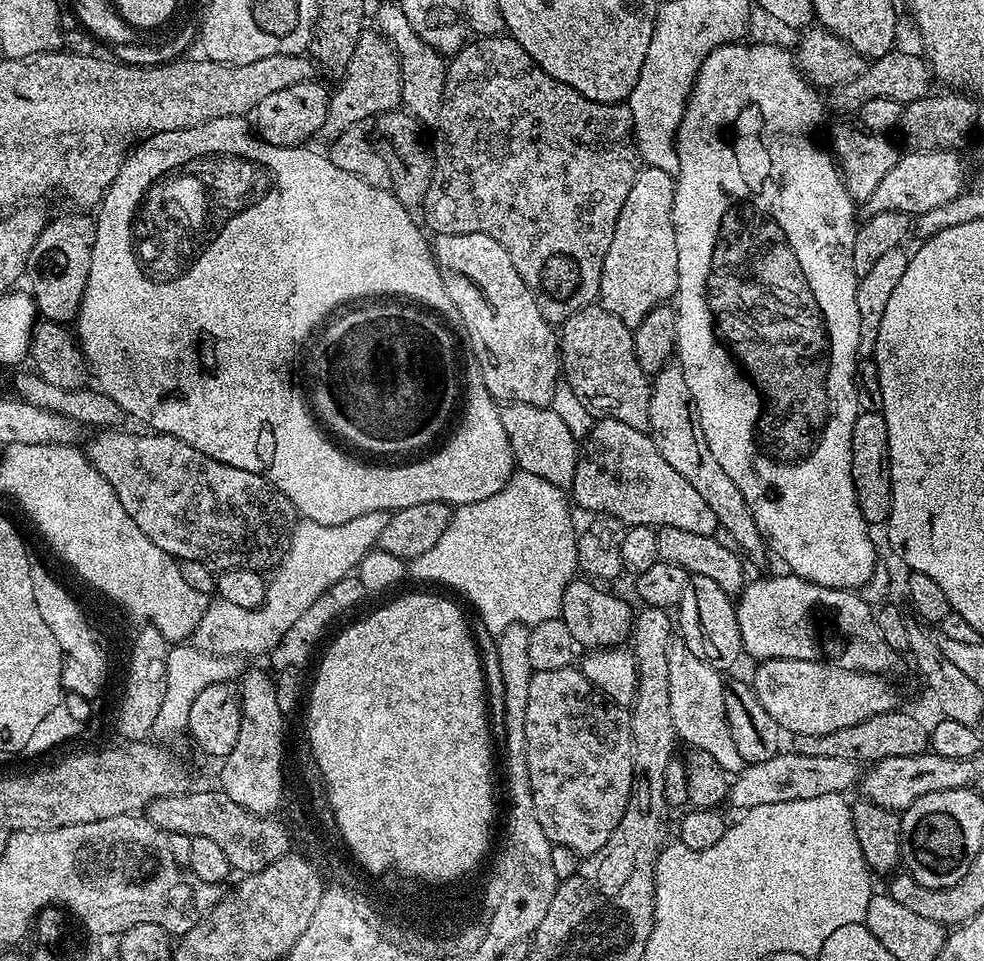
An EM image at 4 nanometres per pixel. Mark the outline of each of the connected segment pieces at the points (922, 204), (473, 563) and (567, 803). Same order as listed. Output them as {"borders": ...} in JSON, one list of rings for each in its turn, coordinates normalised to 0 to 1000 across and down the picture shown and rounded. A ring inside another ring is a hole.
{"borders":[[[[968,155],[925,156],[918,159],[909,177],[904,177],[904,181],[896,185],[896,189],[889,195],[882,208],[877,209],[877,220],[879,216],[882,225],[897,221],[917,221],[924,225],[932,225],[972,206],[981,195],[980,175],[972,159]]],[[[523,490],[516,499],[514,506],[505,514],[499,515],[498,518],[492,518],[489,522],[474,523],[466,525],[459,535],[457,543],[454,545],[453,553],[449,559],[445,560],[445,564],[433,573],[426,578],[425,581],[416,584],[415,597],[429,606],[443,606],[451,608],[465,616],[467,616],[485,635],[490,643],[493,653],[500,662],[505,662],[516,650],[534,649],[537,652],[546,650],[547,647],[564,645],[570,637],[571,618],[574,617],[575,610],[579,605],[584,602],[588,587],[586,585],[586,566],[585,560],[587,557],[586,550],[583,552],[583,543],[579,535],[581,532],[580,523],[570,508],[563,506],[562,503],[556,502],[553,497],[548,497],[545,493],[538,491]]],[[[582,693],[571,697],[551,697],[542,699],[539,706],[539,727],[535,734],[535,776],[537,777],[537,804],[539,805],[539,826],[543,835],[543,847],[547,851],[547,860],[551,860],[551,868],[561,879],[577,880],[589,892],[603,891],[616,876],[620,876],[620,868],[628,864],[628,855],[632,855],[632,847],[636,847],[636,839],[642,825],[642,761],[640,760],[640,741],[637,736],[619,730],[606,715],[595,706],[588,694]]]]}

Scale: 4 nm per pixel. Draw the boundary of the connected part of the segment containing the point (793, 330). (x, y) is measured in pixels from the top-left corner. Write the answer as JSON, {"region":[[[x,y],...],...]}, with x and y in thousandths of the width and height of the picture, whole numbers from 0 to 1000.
{"region":[[[745,44],[745,45],[743,45],[743,46],[735,46],[735,47],[734,47],[734,48],[730,48],[730,49],[729,49],[729,50],[727,50],[727,51],[726,51],[726,52],[725,52],[725,53],[724,53],[724,54],[723,54],[723,55],[722,55],[722,57],[720,57],[720,58],[718,58],[718,59],[717,59],[717,61],[715,61],[715,63],[714,63],[714,65],[713,65],[713,66],[711,66],[711,72],[710,72],[710,73],[709,73],[709,77],[708,77],[708,78],[707,78],[707,84],[706,84],[706,85],[705,85],[705,89],[704,89],[704,91],[703,91],[703,98],[702,98],[702,100],[700,100],[700,101],[699,101],[699,109],[698,109],[698,110],[697,110],[697,114],[696,114],[696,116],[695,116],[695,118],[694,118],[694,119],[693,119],[693,127],[692,127],[692,128],[691,128],[691,130],[690,130],[690,131],[689,131],[689,135],[688,135],[688,136],[687,136],[687,159],[688,159],[688,160],[689,160],[689,164],[690,164],[690,165],[691,165],[691,177],[690,177],[690,179],[688,179],[688,180],[686,180],[686,183],[685,183],[685,186],[686,186],[686,188],[687,188],[687,201],[686,201],[686,202],[685,202],[685,214],[684,214],[684,215],[683,215],[683,230],[684,230],[684,231],[685,231],[685,235],[686,235],[686,236],[687,236],[687,251],[688,251],[688,252],[689,252],[689,298],[688,298],[688,299],[687,299],[687,307],[686,307],[686,309],[685,309],[685,319],[686,319],[686,323],[687,323],[687,364],[686,364],[686,369],[687,369],[687,370],[688,370],[688,371],[689,371],[689,378],[690,378],[690,380],[691,380],[691,384],[693,384],[693,385],[694,385],[694,387],[695,387],[695,388],[696,388],[696,389],[697,389],[697,398],[698,398],[698,399],[699,399],[699,400],[700,400],[700,402],[701,402],[701,410],[705,410],[705,418],[706,418],[706,419],[707,419],[707,421],[708,421],[708,422],[709,422],[709,435],[710,435],[710,436],[711,436],[711,438],[712,438],[712,439],[713,439],[713,452],[717,452],[717,464],[722,464],[722,472],[726,472],[726,478],[727,478],[727,479],[729,479],[729,481],[730,481],[730,485],[734,485],[734,489],[738,489],[738,494],[739,494],[739,495],[741,495],[741,496],[742,496],[742,502],[746,502],[746,506],[750,506],[750,510],[754,510],[754,518],[758,518],[758,527],[762,527],[762,535],[766,535],[766,543],[767,543],[767,544],[768,544],[768,546],[769,546],[769,547],[770,547],[770,552],[771,552],[771,553],[772,553],[772,554],[773,554],[773,555],[774,555],[774,557],[775,557],[775,558],[776,558],[776,560],[777,560],[777,563],[778,563],[778,566],[779,566],[779,569],[780,569],[780,570],[782,570],[782,571],[783,571],[783,574],[784,574],[784,578],[785,578],[785,574],[786,574],[786,576],[787,576],[787,578],[789,578],[789,579],[790,579],[790,581],[791,581],[791,582],[793,582],[793,583],[794,583],[794,585],[795,585],[795,586],[797,586],[797,587],[798,587],[798,589],[799,589],[799,590],[797,590],[797,591],[798,591],[798,592],[800,592],[800,594],[801,594],[801,595],[802,595],[802,596],[804,596],[804,597],[806,597],[806,598],[807,598],[807,599],[813,599],[813,600],[814,600],[814,601],[816,601],[816,602],[819,602],[819,604],[821,604],[821,605],[823,605],[823,606],[824,606],[824,607],[829,607],[829,608],[830,608],[830,609],[831,609],[831,610],[837,610],[837,611],[843,611],[843,612],[855,612],[855,613],[865,613],[865,614],[874,614],[874,613],[876,613],[876,612],[877,612],[877,611],[878,611],[878,608],[879,608],[879,607],[880,607],[880,606],[881,606],[881,604],[882,604],[882,602],[884,602],[884,601],[885,601],[885,597],[886,597],[886,594],[887,594],[887,592],[888,592],[888,591],[889,591],[889,589],[890,589],[890,587],[891,587],[891,586],[892,586],[892,580],[890,580],[890,570],[889,570],[889,568],[888,568],[888,567],[886,567],[886,558],[885,558],[885,556],[884,556],[884,555],[882,555],[882,553],[884,553],[884,546],[883,546],[883,545],[882,545],[882,544],[881,544],[881,542],[879,542],[879,541],[878,541],[878,539],[877,539],[877,537],[876,537],[876,533],[875,533],[875,531],[873,531],[873,527],[872,527],[872,522],[871,522],[871,521],[870,521],[870,512],[869,512],[869,506],[868,506],[868,502],[867,502],[867,501],[866,501],[866,499],[865,499],[865,450],[866,450],[866,448],[867,448],[867,447],[868,447],[868,439],[869,439],[869,437],[870,437],[870,433],[871,433],[871,432],[873,432],[873,431],[874,431],[874,430],[875,430],[875,427],[874,427],[874,424],[873,424],[873,422],[872,422],[872,414],[871,414],[871,413],[870,413],[870,376],[871,376],[871,374],[872,374],[872,352],[873,352],[873,351],[874,351],[874,336],[873,336],[873,335],[872,335],[872,310],[871,310],[871,309],[870,309],[870,292],[871,292],[871,290],[872,290],[872,288],[871,288],[871,286],[870,286],[870,283],[869,283],[869,281],[868,281],[868,280],[866,280],[866,278],[867,278],[867,277],[868,277],[868,248],[869,248],[869,247],[870,247],[870,239],[871,239],[871,236],[872,236],[872,228],[871,228],[871,229],[870,229],[870,216],[871,216],[871,213],[870,213],[870,212],[869,212],[869,211],[868,211],[868,209],[867,209],[867,207],[866,207],[866,204],[865,204],[865,203],[864,203],[864,201],[863,201],[863,200],[862,200],[862,199],[861,199],[861,198],[860,198],[860,194],[859,194],[859,193],[858,193],[858,184],[857,184],[857,183],[855,183],[855,181],[854,181],[854,176],[853,176],[853,175],[851,175],[851,174],[850,174],[850,168],[849,168],[849,165],[848,165],[848,163],[847,163],[847,161],[846,161],[846,159],[845,159],[845,157],[842,157],[842,155],[841,155],[841,154],[840,154],[840,153],[837,153],[837,154],[832,154],[832,152],[831,152],[831,151],[829,151],[829,150],[828,150],[828,148],[827,148],[827,147],[825,147],[825,142],[824,142],[824,137],[825,137],[825,136],[827,136],[827,135],[828,135],[828,133],[829,133],[829,132],[831,132],[831,131],[832,131],[832,129],[833,129],[833,128],[835,128],[835,127],[836,127],[836,125],[837,125],[837,108],[838,108],[838,112],[839,112],[839,104],[838,104],[838,101],[837,101],[837,104],[836,104],[836,102],[835,102],[835,101],[833,101],[833,100],[836,100],[836,99],[834,99],[834,97],[833,97],[833,96],[832,96],[832,95],[831,95],[831,93],[830,93],[830,91],[829,91],[829,88],[827,88],[827,87],[825,87],[825,86],[824,86],[824,85],[823,85],[823,84],[822,84],[822,83],[819,83],[819,82],[817,82],[817,78],[816,78],[816,77],[814,77],[814,75],[813,75],[813,72],[812,72],[812,71],[810,71],[810,70],[809,70],[809,68],[808,68],[808,66],[807,66],[807,58],[806,58],[806,55],[805,55],[805,54],[804,54],[804,53],[802,53],[802,51],[801,51],[801,54],[800,54],[800,52],[799,52],[799,51],[797,51],[797,50],[792,50],[792,48],[791,48],[791,47],[789,47],[789,46],[756,46],[756,45],[757,45],[757,44]]]}

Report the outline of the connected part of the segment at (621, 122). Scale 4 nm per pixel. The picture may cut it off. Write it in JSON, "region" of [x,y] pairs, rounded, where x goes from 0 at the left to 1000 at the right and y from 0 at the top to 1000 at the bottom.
{"region":[[[515,35],[489,37],[473,46],[472,51],[470,51],[468,54],[464,54],[462,58],[454,63],[453,89],[451,91],[451,97],[449,98],[449,114],[445,114],[445,123],[441,130],[441,136],[443,136],[443,138],[441,138],[440,142],[437,142],[437,153],[439,156],[439,184],[437,185],[437,198],[433,198],[433,206],[429,213],[429,222],[431,221],[432,229],[430,229],[430,232],[433,234],[434,240],[443,246],[448,246],[449,243],[494,243],[498,248],[502,248],[502,252],[506,252],[512,257],[514,264],[518,264],[518,273],[522,273],[522,281],[526,281],[526,285],[530,285],[530,293],[535,293],[535,298],[543,306],[543,310],[547,314],[547,323],[551,323],[551,331],[555,331],[558,337],[562,339],[572,337],[575,331],[579,331],[579,327],[583,327],[587,322],[603,315],[610,307],[612,277],[615,274],[616,260],[620,260],[620,248],[624,248],[624,235],[628,231],[628,223],[636,210],[636,202],[640,202],[640,194],[644,194],[644,185],[648,182],[652,174],[650,158],[646,155],[646,143],[642,139],[642,120],[640,119],[637,107],[613,108],[612,106],[604,106],[600,102],[587,98],[587,94],[583,94],[579,89],[575,89],[571,85],[559,81],[559,77],[552,75],[552,73],[550,73],[543,65],[543,60],[539,60],[539,56],[535,56],[535,52],[530,52],[530,48],[526,48],[526,44],[521,37]]]}

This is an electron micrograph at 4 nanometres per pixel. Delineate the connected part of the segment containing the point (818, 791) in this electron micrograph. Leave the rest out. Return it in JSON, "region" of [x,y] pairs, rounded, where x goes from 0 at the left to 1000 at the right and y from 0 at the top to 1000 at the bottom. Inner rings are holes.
{"region":[[[795,780],[779,793],[757,796],[755,802],[749,804],[741,817],[739,836],[743,836],[752,845],[765,842],[766,839],[787,838],[790,835],[803,835],[819,830],[831,830],[837,826],[859,825],[864,818],[869,819],[876,805],[871,792],[860,789],[832,788],[830,786],[815,786],[808,780]]]}

